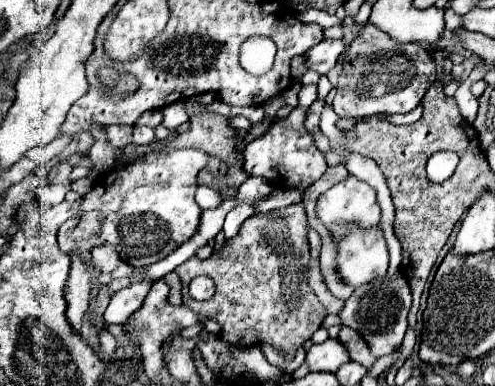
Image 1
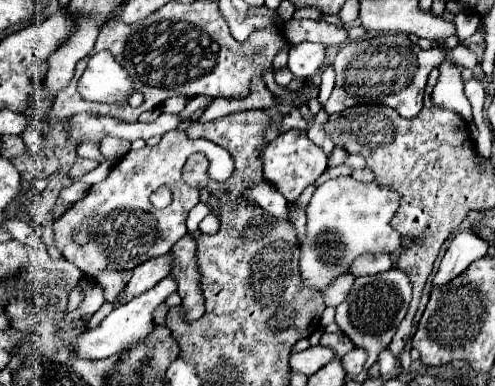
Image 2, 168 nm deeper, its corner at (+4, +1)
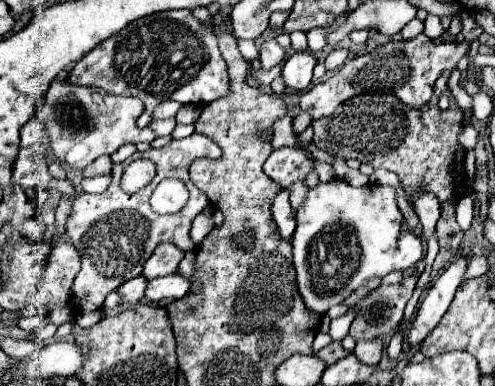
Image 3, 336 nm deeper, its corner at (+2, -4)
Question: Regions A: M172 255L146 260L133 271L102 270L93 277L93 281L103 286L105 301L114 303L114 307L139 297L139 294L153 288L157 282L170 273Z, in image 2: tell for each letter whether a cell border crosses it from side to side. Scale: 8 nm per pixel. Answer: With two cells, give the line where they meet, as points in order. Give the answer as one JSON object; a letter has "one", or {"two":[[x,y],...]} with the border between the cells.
{"A":{"two":[[132,271],[131,277],[115,296],[115,302]]}}

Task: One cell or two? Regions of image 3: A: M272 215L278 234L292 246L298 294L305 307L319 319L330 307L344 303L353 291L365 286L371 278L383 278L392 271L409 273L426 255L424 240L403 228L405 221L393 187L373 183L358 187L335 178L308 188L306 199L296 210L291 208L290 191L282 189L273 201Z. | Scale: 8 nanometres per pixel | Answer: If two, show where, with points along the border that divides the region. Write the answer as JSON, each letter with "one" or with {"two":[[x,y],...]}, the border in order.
{"A":{"two":[[296,210],[295,228],[290,240]]}}

